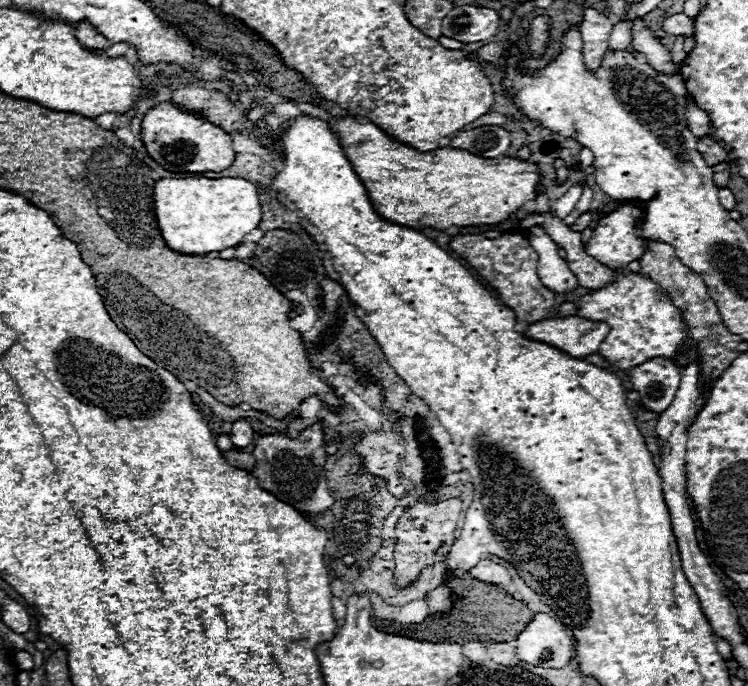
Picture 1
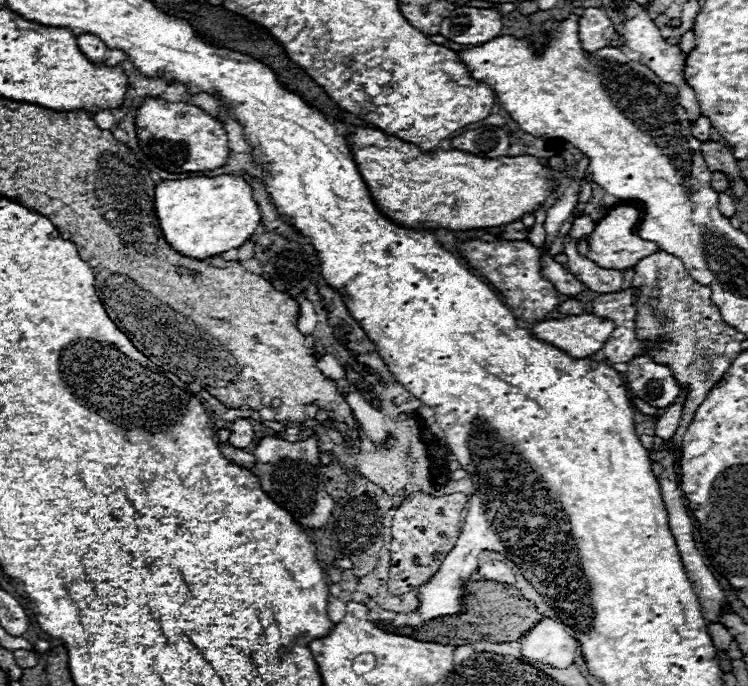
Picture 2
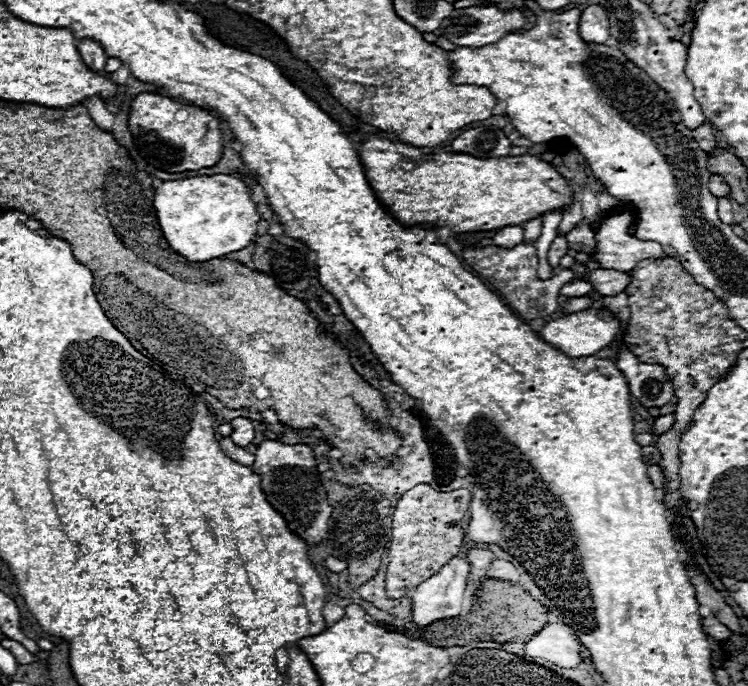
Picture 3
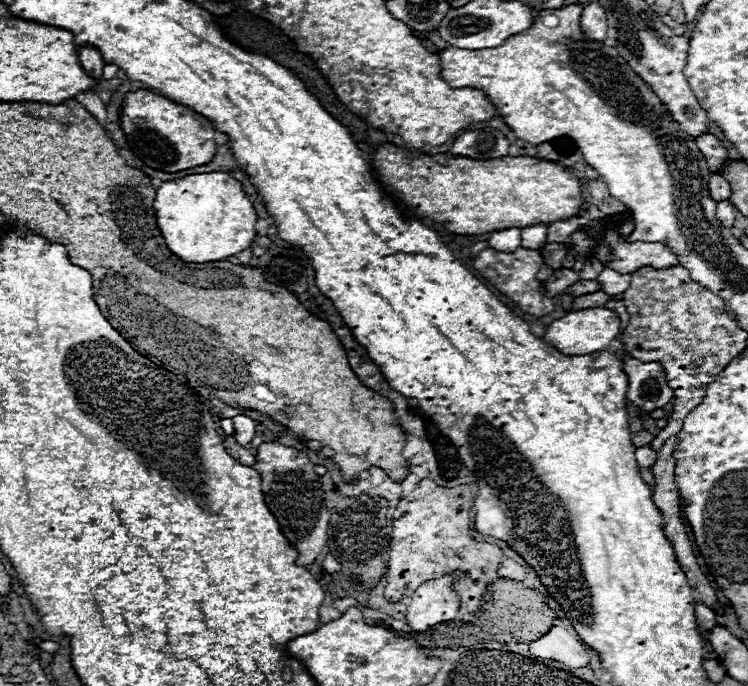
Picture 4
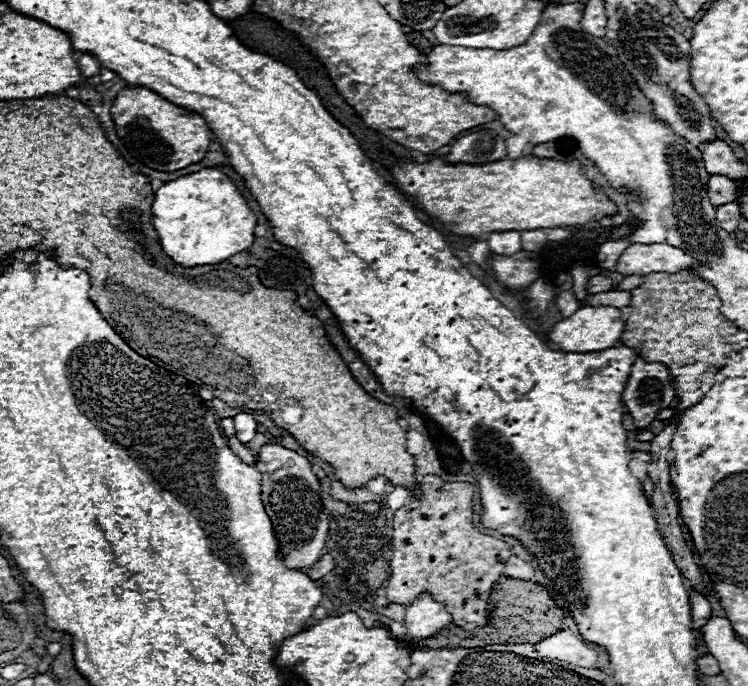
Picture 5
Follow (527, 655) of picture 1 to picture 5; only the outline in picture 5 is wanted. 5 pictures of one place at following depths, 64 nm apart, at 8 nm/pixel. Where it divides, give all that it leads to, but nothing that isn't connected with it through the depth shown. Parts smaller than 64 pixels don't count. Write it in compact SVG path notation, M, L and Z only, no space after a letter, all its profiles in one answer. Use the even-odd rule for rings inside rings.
M558 630L550 638L544 638L534 646L536 652L544 658L556 658L574 666L596 668L596 650L570 630Z

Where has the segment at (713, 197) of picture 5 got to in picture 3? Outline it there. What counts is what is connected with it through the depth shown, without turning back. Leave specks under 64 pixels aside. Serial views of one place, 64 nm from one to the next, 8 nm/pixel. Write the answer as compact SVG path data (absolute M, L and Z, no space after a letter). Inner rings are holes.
M712 174L712 178L710 178L710 190L712 190L712 194L716 194L718 198L730 194L730 186L726 184L726 180L724 180L720 174Z

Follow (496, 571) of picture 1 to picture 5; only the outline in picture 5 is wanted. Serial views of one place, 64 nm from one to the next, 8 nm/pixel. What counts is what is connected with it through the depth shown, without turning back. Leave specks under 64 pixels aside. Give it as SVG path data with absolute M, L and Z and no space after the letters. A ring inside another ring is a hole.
M510 556L506 566L504 566L504 576L512 576L512 578L532 578L534 576L534 568L526 562L522 562L516 556Z

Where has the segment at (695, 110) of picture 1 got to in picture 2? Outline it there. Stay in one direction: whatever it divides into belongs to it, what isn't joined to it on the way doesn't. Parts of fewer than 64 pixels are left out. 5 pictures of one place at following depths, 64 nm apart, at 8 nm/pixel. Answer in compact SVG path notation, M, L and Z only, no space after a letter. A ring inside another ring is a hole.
M700 116L700 118L694 120L692 126L690 126L692 134L696 134L696 138L700 138L702 142L710 140L710 130L708 130L708 128L712 128L712 124L710 124L710 120L708 120L706 116Z

